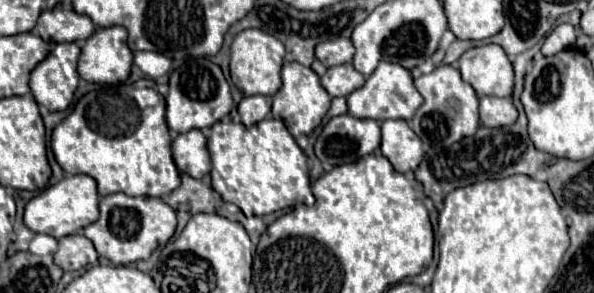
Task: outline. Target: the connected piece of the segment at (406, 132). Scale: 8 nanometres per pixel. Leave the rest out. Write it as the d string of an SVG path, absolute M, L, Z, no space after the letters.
M387 119L381 123L383 141L381 153L391 161L399 173L413 171L423 161L421 139L411 131L403 119Z

